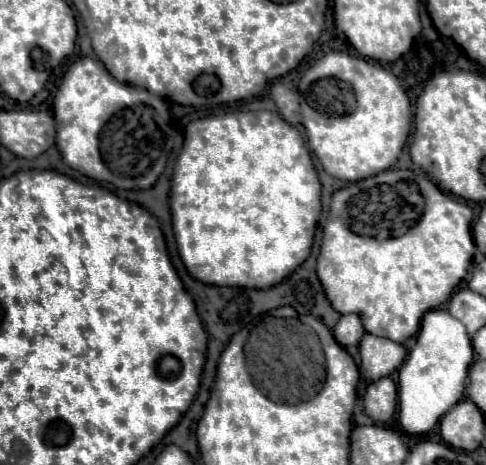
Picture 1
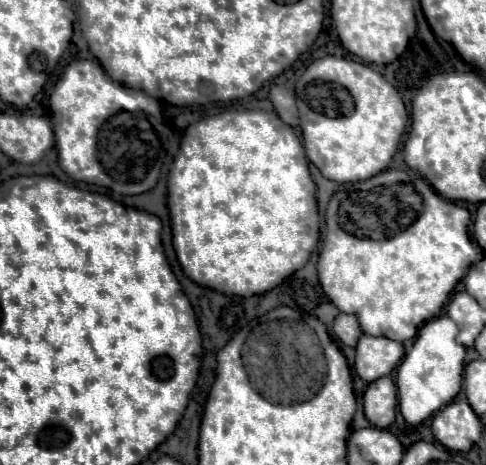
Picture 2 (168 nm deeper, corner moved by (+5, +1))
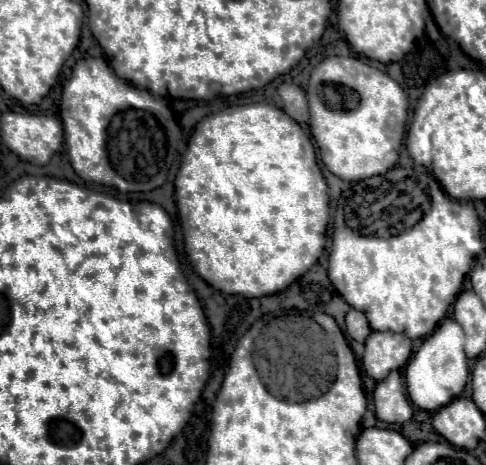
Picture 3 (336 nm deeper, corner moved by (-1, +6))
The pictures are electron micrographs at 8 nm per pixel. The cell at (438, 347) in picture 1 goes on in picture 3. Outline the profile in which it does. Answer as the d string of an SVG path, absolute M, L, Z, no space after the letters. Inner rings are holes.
M444 320L434 334L430 334L420 350L406 366L406 384L410 400L422 410L436 410L458 398L468 382L468 364L464 354L464 330L456 320Z

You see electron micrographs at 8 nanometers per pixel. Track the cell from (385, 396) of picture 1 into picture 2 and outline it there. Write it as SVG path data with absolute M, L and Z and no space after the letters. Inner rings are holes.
M380 377L364 391L364 415L370 425L386 429L396 415L396 387L390 377Z

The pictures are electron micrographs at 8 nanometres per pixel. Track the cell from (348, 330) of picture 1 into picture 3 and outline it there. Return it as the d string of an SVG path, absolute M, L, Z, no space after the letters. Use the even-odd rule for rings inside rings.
M350 310L350 312L346 314L346 332L348 332L350 338L354 338L356 342L364 342L364 340L370 336L372 328L368 326L364 312L360 312L360 310Z

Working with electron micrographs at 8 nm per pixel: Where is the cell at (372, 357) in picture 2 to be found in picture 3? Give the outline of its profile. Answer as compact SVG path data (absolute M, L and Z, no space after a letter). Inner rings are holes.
M372 332L366 340L364 372L374 380L384 380L388 372L406 366L412 354L412 340L396 332Z

